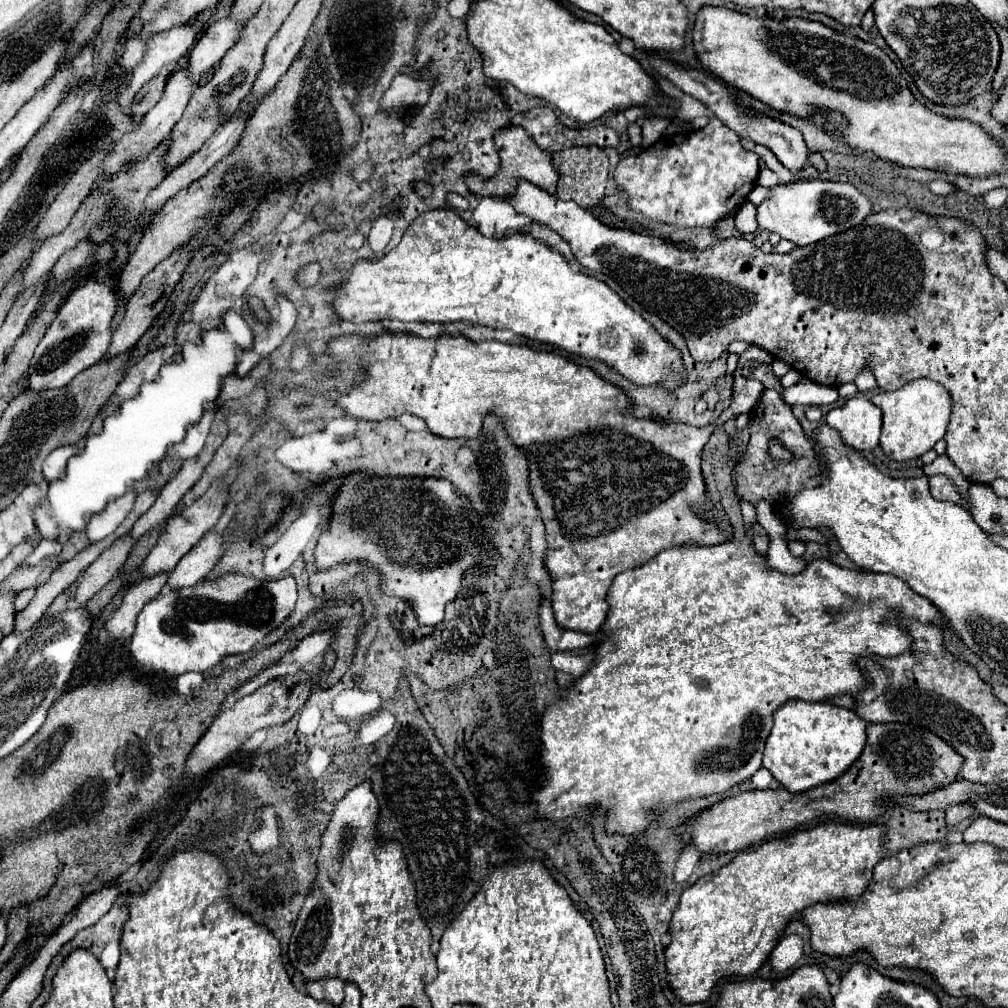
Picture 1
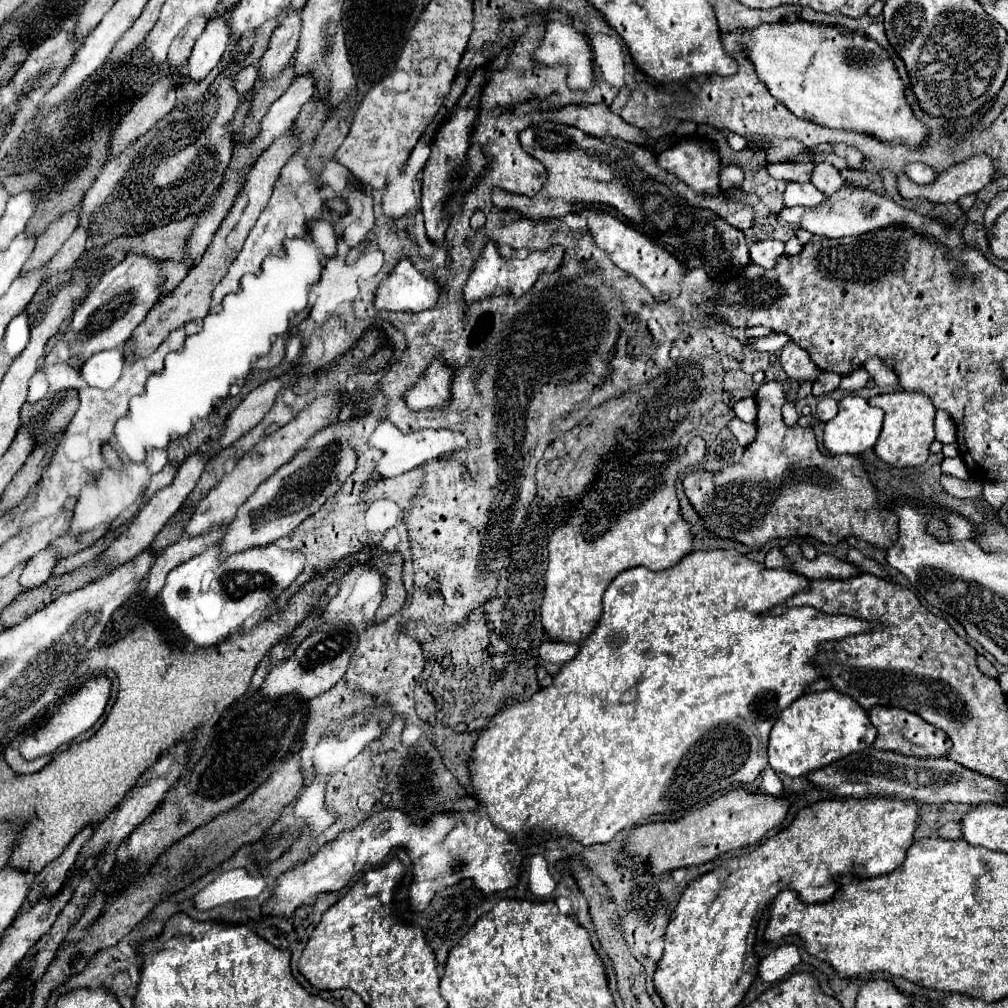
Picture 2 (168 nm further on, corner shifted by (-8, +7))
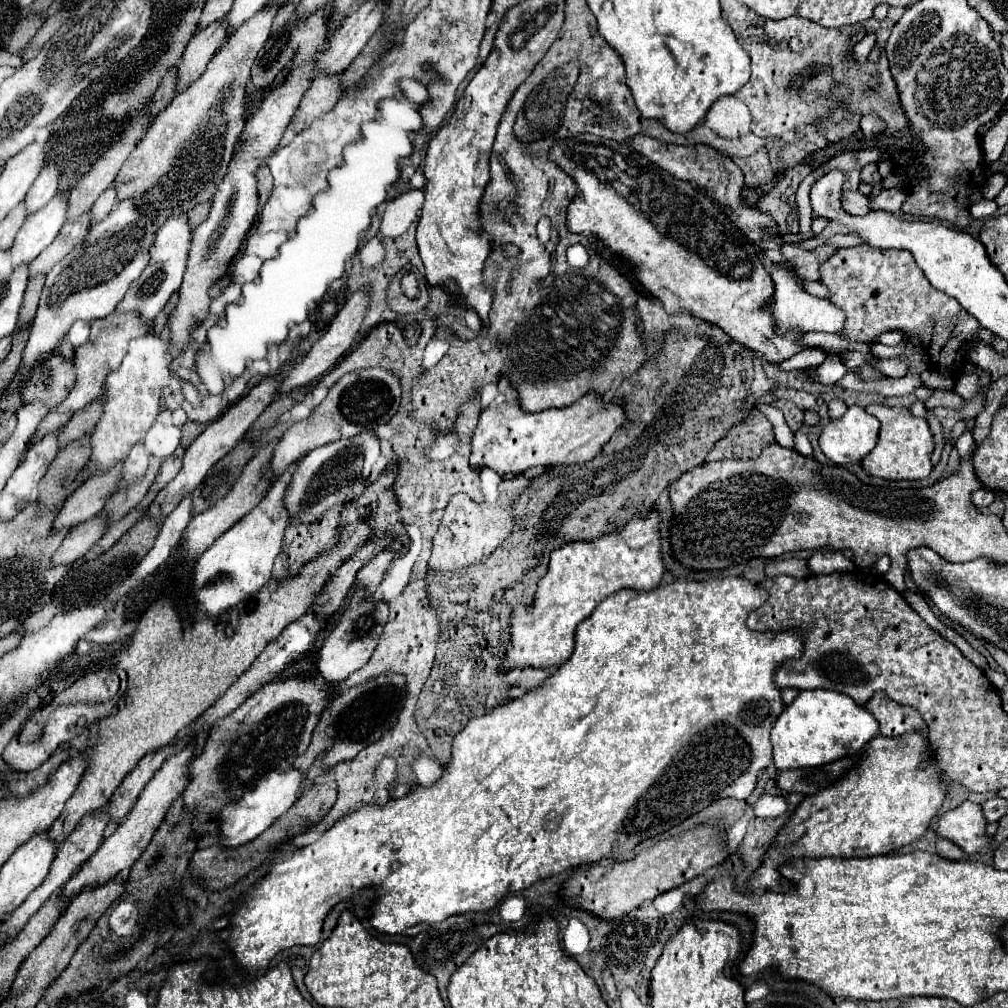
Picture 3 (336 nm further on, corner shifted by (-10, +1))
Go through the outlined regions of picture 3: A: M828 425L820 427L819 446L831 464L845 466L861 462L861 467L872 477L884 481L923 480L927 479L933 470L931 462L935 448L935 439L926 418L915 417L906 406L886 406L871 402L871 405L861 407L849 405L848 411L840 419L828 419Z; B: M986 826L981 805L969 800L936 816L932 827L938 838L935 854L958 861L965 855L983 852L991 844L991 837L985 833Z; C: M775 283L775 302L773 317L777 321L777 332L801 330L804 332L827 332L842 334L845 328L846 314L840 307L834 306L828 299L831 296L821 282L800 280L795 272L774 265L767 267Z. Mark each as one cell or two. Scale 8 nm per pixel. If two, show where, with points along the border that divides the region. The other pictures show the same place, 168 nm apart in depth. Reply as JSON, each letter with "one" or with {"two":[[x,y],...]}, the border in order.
{"A":{"two":[[864,405],[864,409],[879,423],[879,430],[875,445],[861,461]]},"B":{"two":[[938,838],[951,840],[965,854]]},"C":{"two":[[800,280],[799,283],[808,292],[814,296],[827,299]]}}

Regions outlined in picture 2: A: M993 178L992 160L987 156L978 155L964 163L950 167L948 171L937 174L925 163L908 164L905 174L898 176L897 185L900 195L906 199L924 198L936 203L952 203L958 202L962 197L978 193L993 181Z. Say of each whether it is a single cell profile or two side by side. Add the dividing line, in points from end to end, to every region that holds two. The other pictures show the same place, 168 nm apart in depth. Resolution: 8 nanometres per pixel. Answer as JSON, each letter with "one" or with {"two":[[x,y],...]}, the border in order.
{"A":{"two":[[905,173],[918,184],[932,182],[937,174]]}}

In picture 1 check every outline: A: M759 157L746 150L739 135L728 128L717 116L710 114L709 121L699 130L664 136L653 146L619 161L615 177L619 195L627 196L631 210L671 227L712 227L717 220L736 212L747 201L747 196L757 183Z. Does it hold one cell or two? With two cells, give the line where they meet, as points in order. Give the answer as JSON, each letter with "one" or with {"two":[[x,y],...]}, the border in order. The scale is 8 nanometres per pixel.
{"A":"one"}

